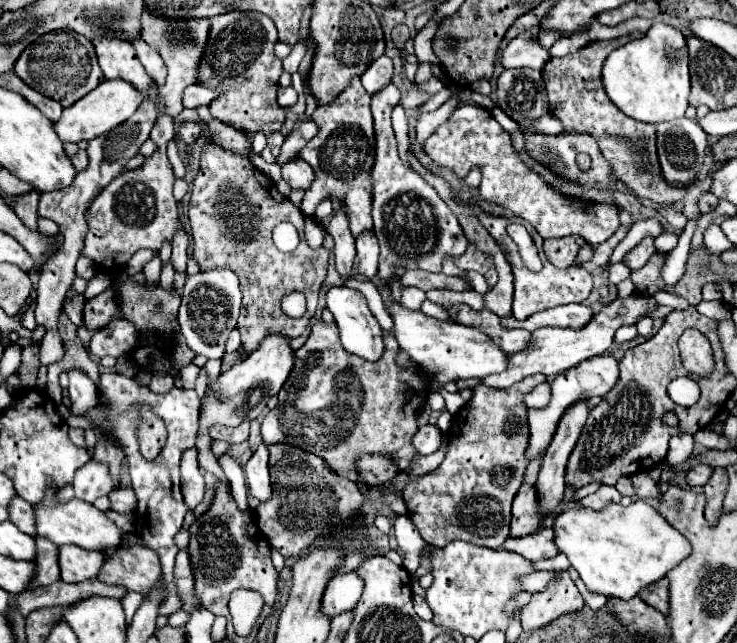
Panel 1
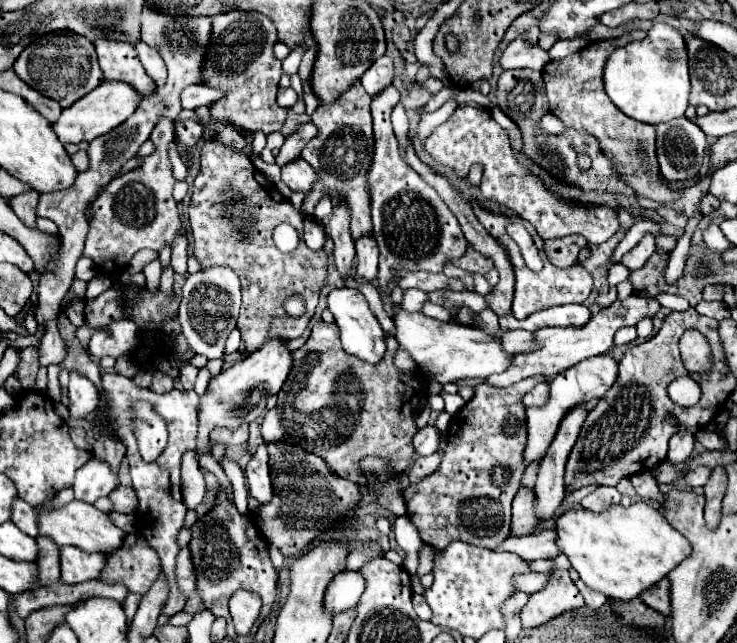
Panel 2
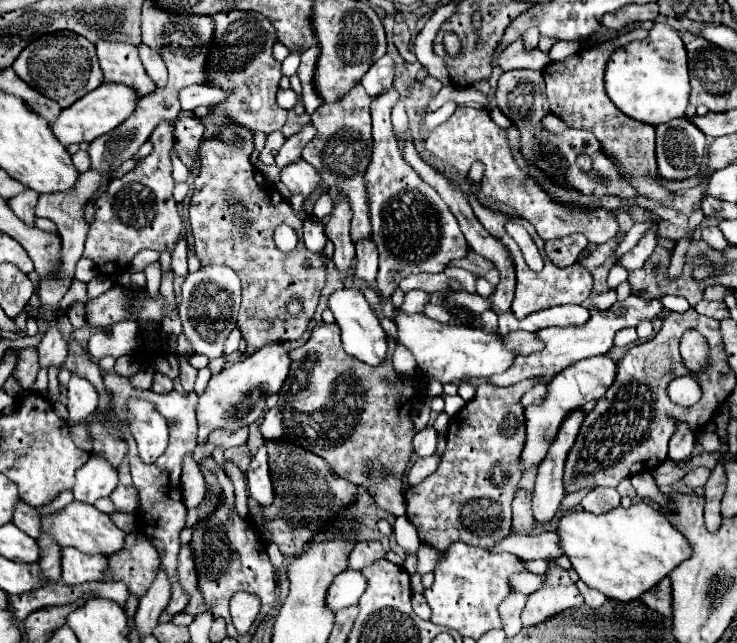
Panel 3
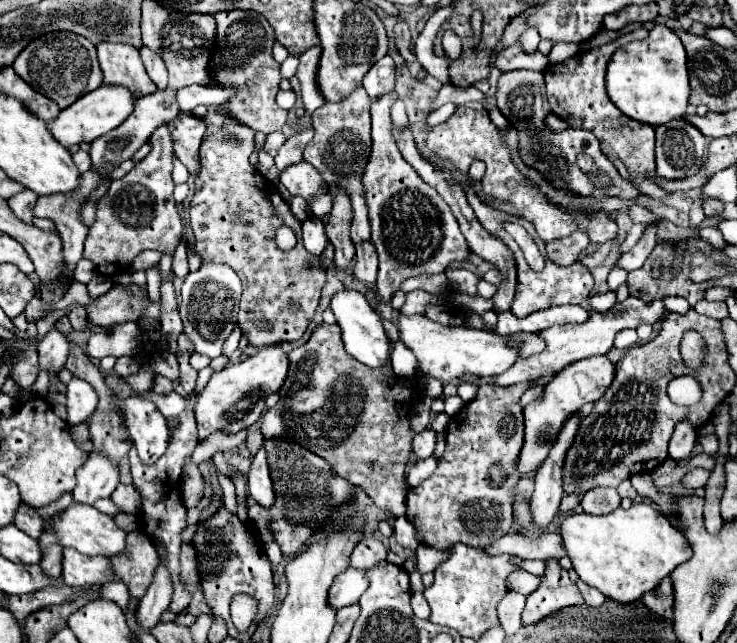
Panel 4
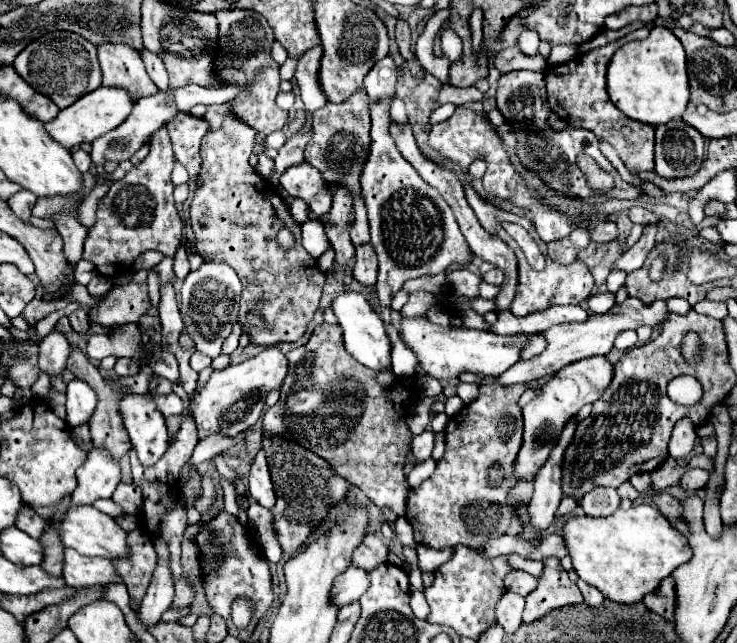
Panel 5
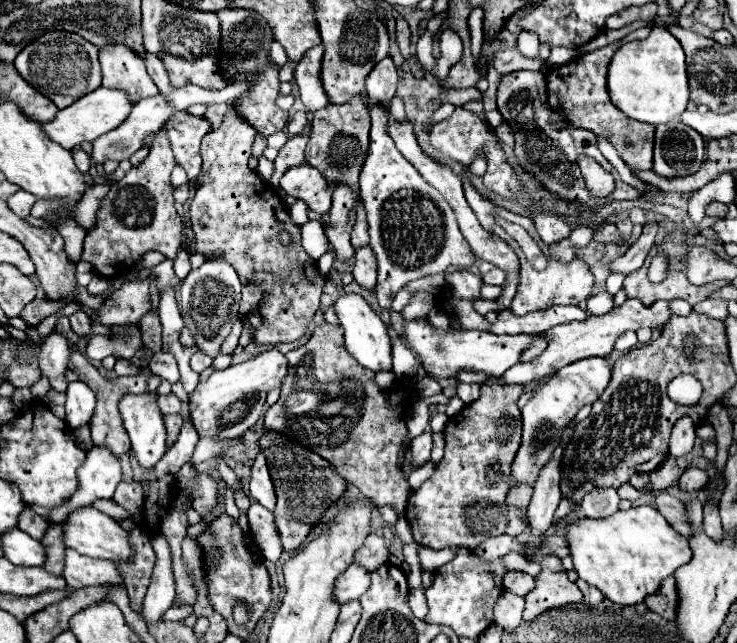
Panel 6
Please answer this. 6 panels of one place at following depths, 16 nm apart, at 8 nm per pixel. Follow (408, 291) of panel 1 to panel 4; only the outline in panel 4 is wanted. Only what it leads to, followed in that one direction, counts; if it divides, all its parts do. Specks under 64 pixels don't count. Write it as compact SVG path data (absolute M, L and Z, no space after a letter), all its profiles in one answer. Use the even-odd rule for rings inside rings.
M416 290L416 292L408 292L408 300L402 306L402 314L404 316L414 316L414 314L424 314L426 308L432 304L432 294Z

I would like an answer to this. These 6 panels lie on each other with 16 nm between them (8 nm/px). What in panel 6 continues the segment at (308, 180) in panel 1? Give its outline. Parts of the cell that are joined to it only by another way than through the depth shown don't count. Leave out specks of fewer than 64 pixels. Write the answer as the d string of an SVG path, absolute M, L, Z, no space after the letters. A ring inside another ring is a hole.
M304 164L290 168L280 179L280 188L294 198L300 198L318 214L328 214L332 204L332 184L320 170Z

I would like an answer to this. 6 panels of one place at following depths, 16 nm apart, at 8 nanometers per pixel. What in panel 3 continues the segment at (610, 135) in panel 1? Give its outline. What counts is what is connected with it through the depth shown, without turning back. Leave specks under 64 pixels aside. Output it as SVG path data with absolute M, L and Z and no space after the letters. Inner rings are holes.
M637 28L606 44L582 50L566 58L564 62L548 64L548 68L544 70L544 80L546 80L546 94L548 94L552 114L562 118L570 128L584 128L592 132L600 140L600 144L610 148L616 154L616 160L622 162L624 170L628 172L628 182L638 190L638 194L662 202L664 198L670 198L672 192L668 192L656 180L658 172L656 172L656 154L654 154L654 126L624 116L612 104L604 90L604 68L610 54L624 44L643 40L647 36L648 31Z

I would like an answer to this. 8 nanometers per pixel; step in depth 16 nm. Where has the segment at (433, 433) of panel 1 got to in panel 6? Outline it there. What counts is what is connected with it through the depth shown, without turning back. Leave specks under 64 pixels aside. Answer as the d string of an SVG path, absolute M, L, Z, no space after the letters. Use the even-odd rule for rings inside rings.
M424 432L424 434L416 436L416 438L412 440L412 446L410 446L410 454L412 454L410 466L412 466L412 468L424 466L424 464L428 462L428 458L430 458L430 448L432 448L432 434Z

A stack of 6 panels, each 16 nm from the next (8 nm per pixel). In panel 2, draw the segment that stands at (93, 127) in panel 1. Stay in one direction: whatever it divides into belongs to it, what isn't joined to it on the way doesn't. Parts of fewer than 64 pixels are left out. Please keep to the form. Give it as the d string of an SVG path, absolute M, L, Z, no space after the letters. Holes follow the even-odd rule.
M102 82L98 88L88 92L84 98L76 100L70 108L62 110L60 118L52 124L52 130L56 132L58 140L62 144L80 144L80 142L92 142L94 138L114 130L120 126L126 118L130 118L138 106L142 96L134 90L128 88L128 84L122 82Z

